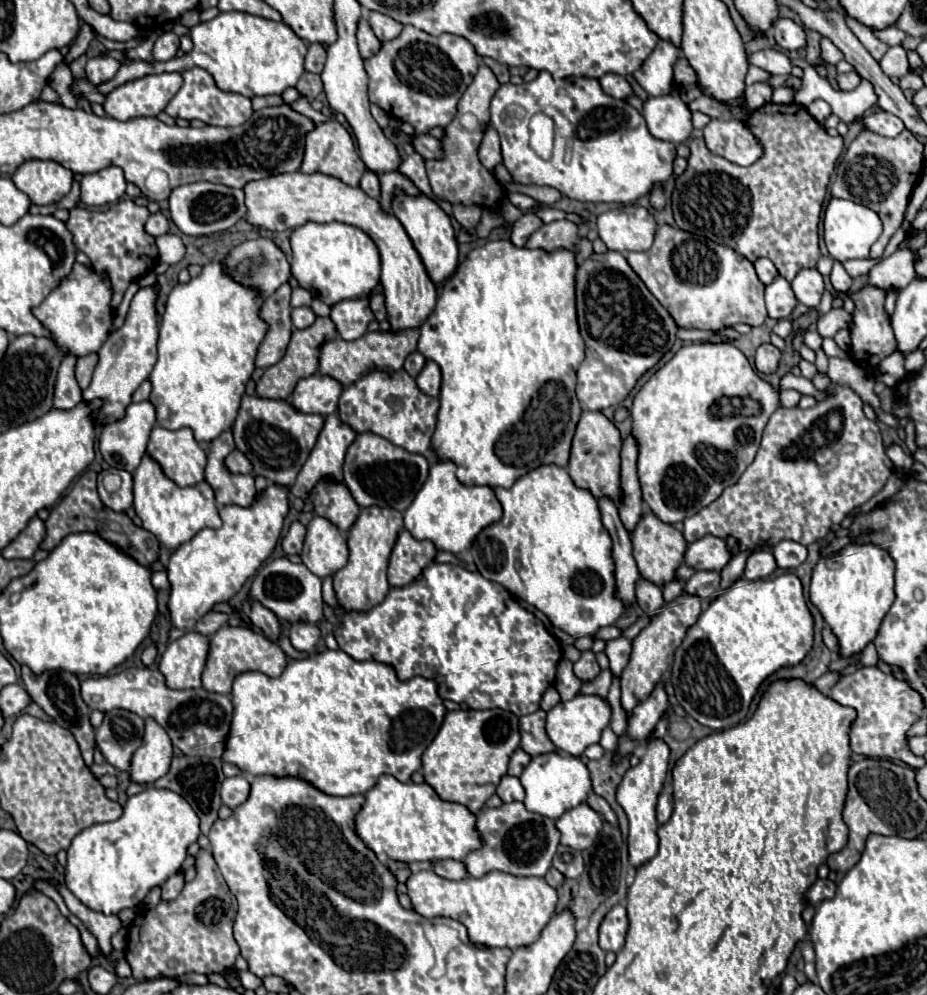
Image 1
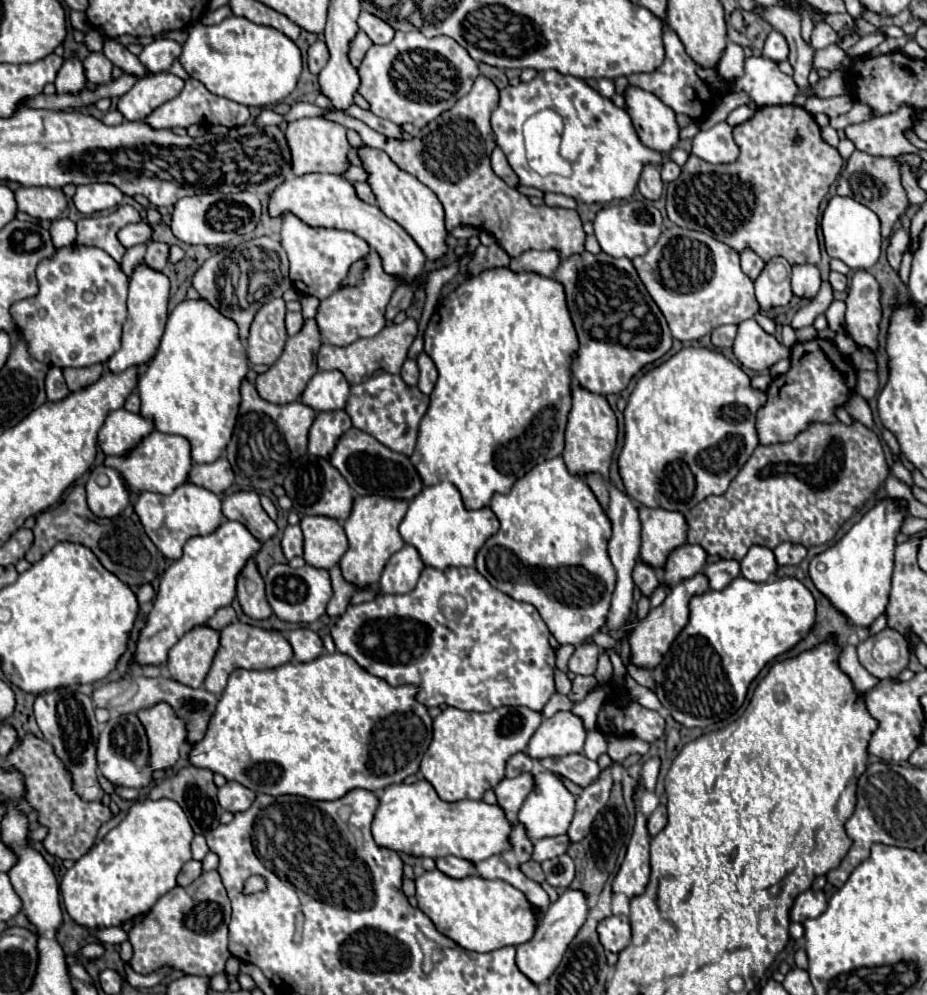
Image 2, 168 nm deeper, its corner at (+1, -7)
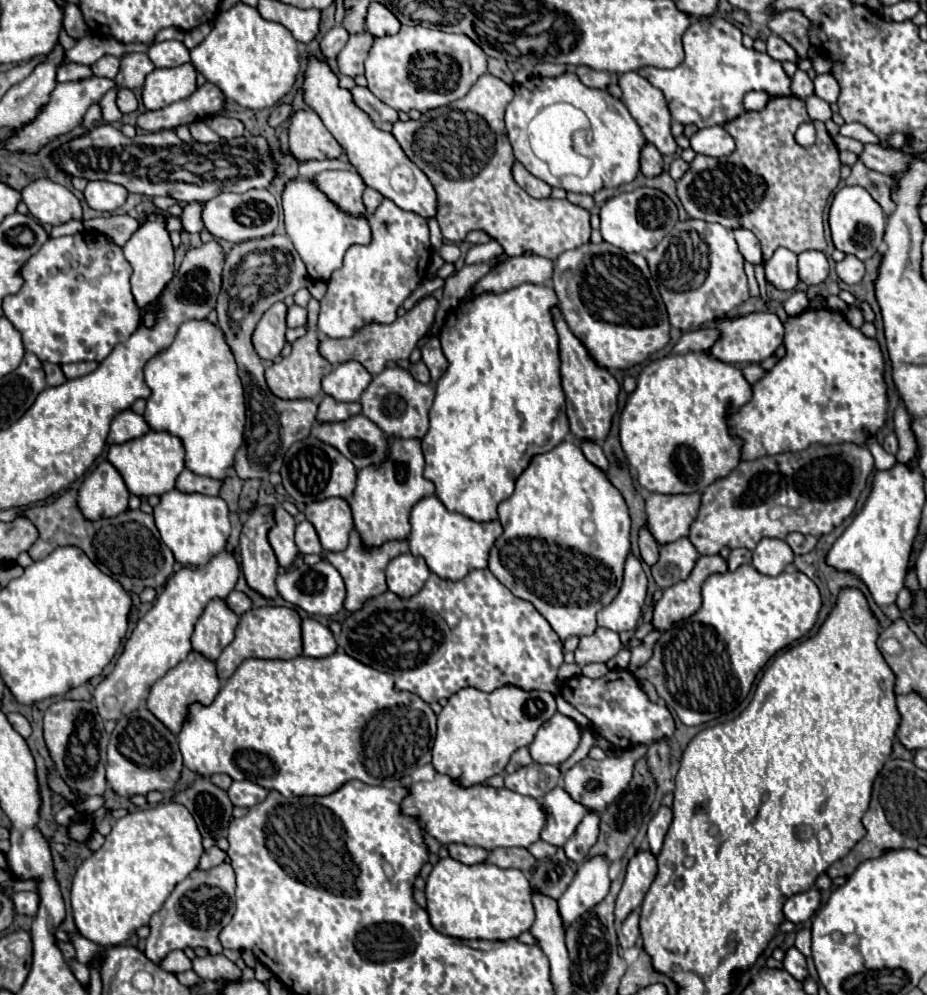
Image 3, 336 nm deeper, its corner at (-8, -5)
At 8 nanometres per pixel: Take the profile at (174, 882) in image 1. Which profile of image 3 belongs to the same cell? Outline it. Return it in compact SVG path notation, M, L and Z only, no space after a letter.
M212 847L212 849L204 851L204 855L200 857L200 865L198 865L198 869L208 871L208 869L212 869L212 867L220 865L220 863L224 861L224 857L226 857L226 853L224 853L224 851L220 851L218 847Z

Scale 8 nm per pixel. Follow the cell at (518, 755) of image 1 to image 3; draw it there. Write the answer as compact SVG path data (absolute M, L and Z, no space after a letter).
M522 747L522 749L518 749L518 751L512 755L512 759L510 759L508 767L506 767L506 773L514 773L516 769L520 769L520 767L524 767L524 765L530 765L530 763L532 763L530 751L528 751L528 747Z

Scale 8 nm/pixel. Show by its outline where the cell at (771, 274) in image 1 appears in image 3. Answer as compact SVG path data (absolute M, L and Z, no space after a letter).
M734 229L734 239L740 247L740 253L744 255L744 259L752 265L764 265L764 259L762 259L762 249L760 249L760 243L756 241L754 233L750 233L748 229Z

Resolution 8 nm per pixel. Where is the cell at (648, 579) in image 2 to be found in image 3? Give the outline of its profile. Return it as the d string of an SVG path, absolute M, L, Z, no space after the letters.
M646 527L640 531L640 541L638 541L638 545L640 545L642 561L644 561L648 567L656 565L656 561L658 561L658 543L656 543L656 539L650 535L650 531L648 531Z

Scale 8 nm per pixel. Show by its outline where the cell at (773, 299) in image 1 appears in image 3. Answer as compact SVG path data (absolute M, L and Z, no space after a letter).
M784 247L776 249L776 253L766 261L764 275L766 281L780 291L794 291L798 285L798 263L796 255Z

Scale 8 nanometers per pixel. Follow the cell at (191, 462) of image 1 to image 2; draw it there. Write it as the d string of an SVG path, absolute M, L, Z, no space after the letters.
M151 431L127 455L107 455L104 465L113 467L115 471L121 473L133 497L137 497L141 491L169 495L175 491L175 487L187 483L187 475L191 471L191 447L187 439L179 435L165 435L161 431Z

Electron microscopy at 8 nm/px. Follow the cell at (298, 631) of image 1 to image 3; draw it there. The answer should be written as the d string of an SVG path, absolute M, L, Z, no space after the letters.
M314 619L302 621L302 641L306 657L328 657L336 651L336 641L330 629Z

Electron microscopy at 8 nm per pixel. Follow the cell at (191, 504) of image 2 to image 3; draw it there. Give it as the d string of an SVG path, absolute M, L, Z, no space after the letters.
M172 489L160 497L160 503L154 507L154 521L162 535L162 541L170 547L176 561L186 567L198 567L210 561L212 555L220 553L226 547L230 537L230 519L228 505L222 497L210 497L202 493L182 493Z

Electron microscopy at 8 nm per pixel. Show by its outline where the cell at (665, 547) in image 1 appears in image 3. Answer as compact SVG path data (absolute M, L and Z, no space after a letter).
M650 493L646 499L646 527L658 541L658 545L674 543L680 537L688 537L700 507L700 495L664 497Z

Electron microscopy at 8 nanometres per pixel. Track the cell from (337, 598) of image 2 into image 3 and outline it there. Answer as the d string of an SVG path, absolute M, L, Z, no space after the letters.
M352 531L350 535L350 543L344 551L340 553L322 553L342 575L344 583L346 583L346 599L344 599L344 609L348 611L356 611L360 609L360 605L364 605L364 601L384 593L388 587L386 587L386 579L384 579L384 571L386 571L386 565L392 557L400 555L408 551L408 543L406 541L392 541L392 545L384 545L384 549L372 549L372 551L366 551L362 549L360 545L360 537L356 537L356 531Z

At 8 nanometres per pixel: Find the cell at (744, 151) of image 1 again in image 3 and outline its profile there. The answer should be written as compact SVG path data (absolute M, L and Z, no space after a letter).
M722 125L700 129L696 135L692 135L690 141L696 153L710 157L726 157L736 149L734 139L728 135L728 131Z

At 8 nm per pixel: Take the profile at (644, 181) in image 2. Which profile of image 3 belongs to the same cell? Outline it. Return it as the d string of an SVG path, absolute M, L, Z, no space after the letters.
M646 145L642 149L642 157L640 157L640 165L642 165L642 173L650 179L650 177L658 177L664 171L664 161L660 151L654 145Z

